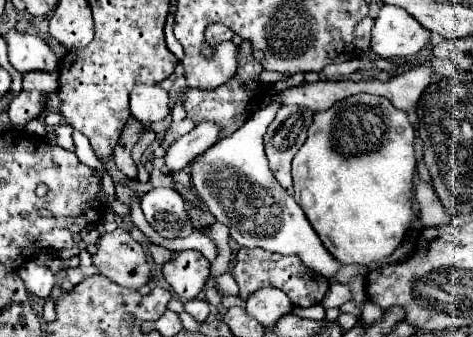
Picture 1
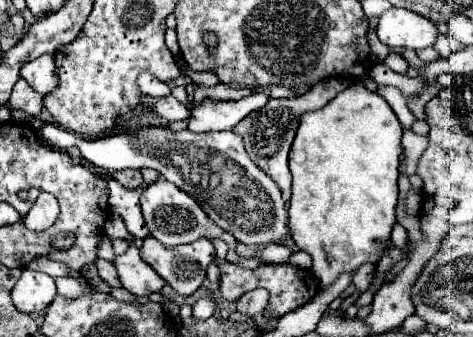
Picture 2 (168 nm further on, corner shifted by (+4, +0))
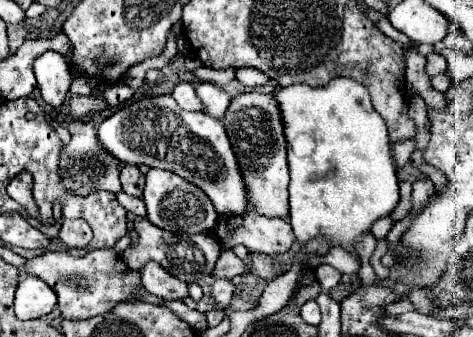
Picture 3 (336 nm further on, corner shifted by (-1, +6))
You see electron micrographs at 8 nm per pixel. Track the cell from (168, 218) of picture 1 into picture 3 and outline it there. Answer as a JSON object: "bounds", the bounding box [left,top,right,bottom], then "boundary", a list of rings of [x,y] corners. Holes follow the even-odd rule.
{"bounds":[144,168,218,234],"boundary":[[[150,168],[146,174],[144,202],[148,208],[148,220],[152,224],[156,224],[158,228],[164,228],[170,232],[184,232],[184,234],[208,232],[214,228],[214,224],[218,220],[218,212],[214,210],[214,204],[200,188],[196,188],[192,182],[176,176],[174,172],[160,170],[160,168]]]}

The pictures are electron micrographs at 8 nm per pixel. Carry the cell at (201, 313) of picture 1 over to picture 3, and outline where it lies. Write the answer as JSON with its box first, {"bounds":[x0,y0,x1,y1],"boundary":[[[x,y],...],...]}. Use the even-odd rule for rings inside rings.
{"bounds":[212,280,236,306],"boundary":[[[216,280],[212,286],[212,298],[216,300],[218,306],[228,306],[234,290],[236,290],[236,286],[230,284],[228,280]]]}

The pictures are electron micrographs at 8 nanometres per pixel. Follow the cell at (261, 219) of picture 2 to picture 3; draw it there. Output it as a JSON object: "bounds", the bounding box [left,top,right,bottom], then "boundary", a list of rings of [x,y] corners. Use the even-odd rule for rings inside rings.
{"bounds":[98,94,248,216],"boundary":[[[170,94],[144,98],[120,108],[98,126],[98,140],[122,162],[134,166],[148,164],[152,168],[176,172],[184,180],[196,184],[210,196],[218,214],[240,216],[248,212],[244,182],[240,180],[236,156],[222,122],[204,112],[180,110]]]}

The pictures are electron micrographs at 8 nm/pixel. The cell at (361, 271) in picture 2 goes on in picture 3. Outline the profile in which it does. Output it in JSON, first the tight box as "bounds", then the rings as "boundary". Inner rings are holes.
{"bounds":[371,216,393,240],"boundary":[[[390,216],[379,219],[371,227],[371,233],[377,240],[385,239],[393,224]]]}

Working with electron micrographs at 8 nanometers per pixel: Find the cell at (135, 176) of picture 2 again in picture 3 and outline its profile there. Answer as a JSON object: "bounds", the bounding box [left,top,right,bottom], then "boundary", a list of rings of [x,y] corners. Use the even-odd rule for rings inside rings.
{"bounds":[120,164,144,198],"boundary":[[[126,164],[120,172],[120,180],[124,186],[124,192],[136,198],[142,198],[144,192],[144,174],[138,170],[138,166],[130,166]]]}

